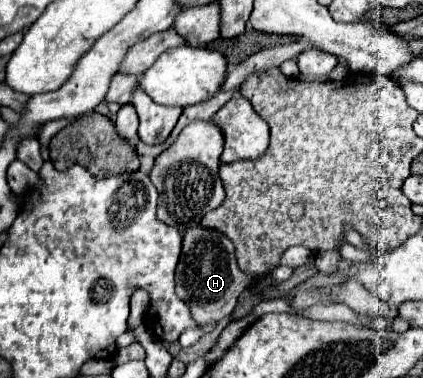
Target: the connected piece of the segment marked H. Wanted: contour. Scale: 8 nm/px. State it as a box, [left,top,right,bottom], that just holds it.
[175,224,255,326]

